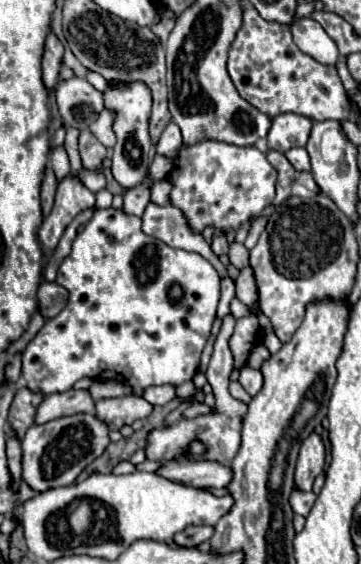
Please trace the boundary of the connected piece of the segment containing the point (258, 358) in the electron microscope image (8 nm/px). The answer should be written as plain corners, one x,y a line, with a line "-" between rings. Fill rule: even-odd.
257,342
257,346
251,350
251,356
249,356
249,360
247,360
247,366
251,366
251,368
261,368
261,364
265,362
269,358
269,350
267,348
263,348
263,344
261,342

